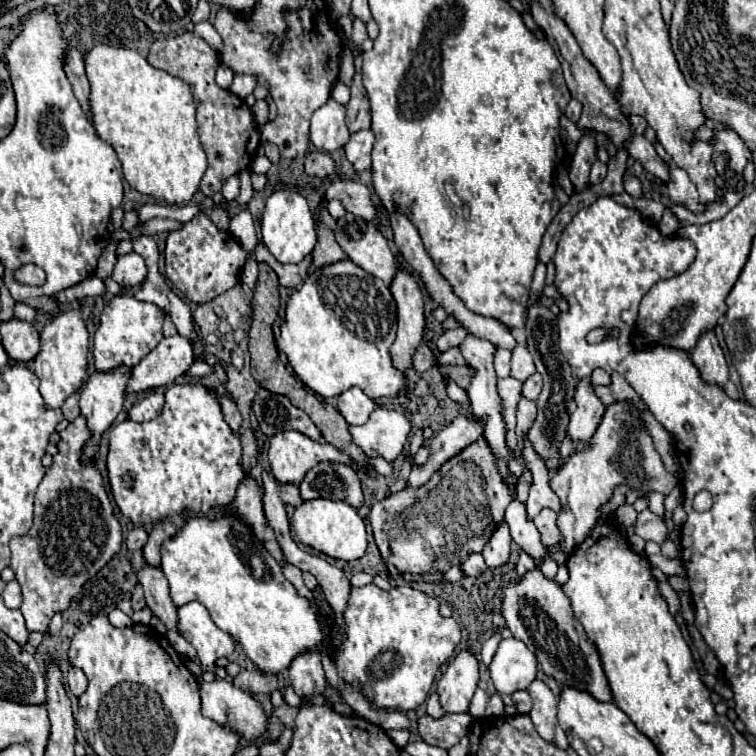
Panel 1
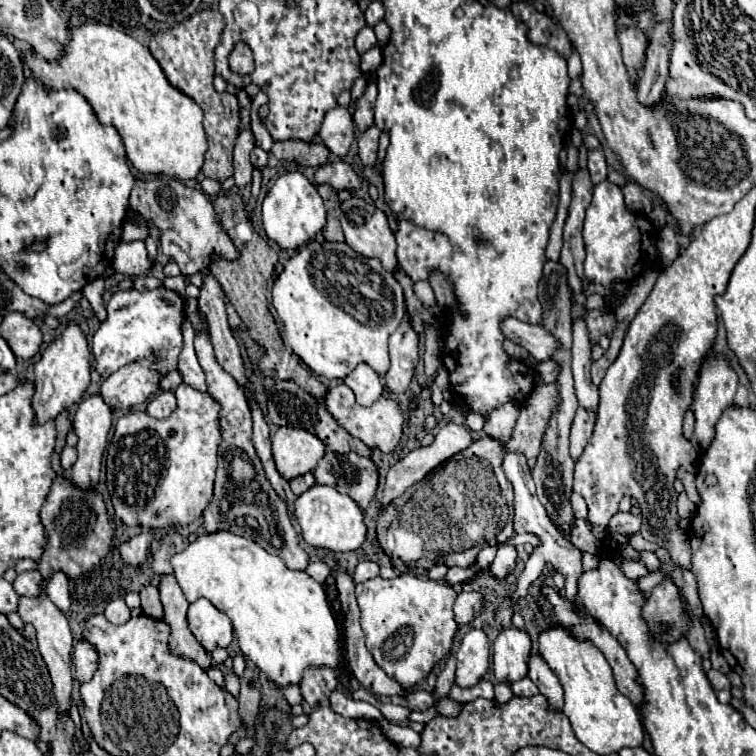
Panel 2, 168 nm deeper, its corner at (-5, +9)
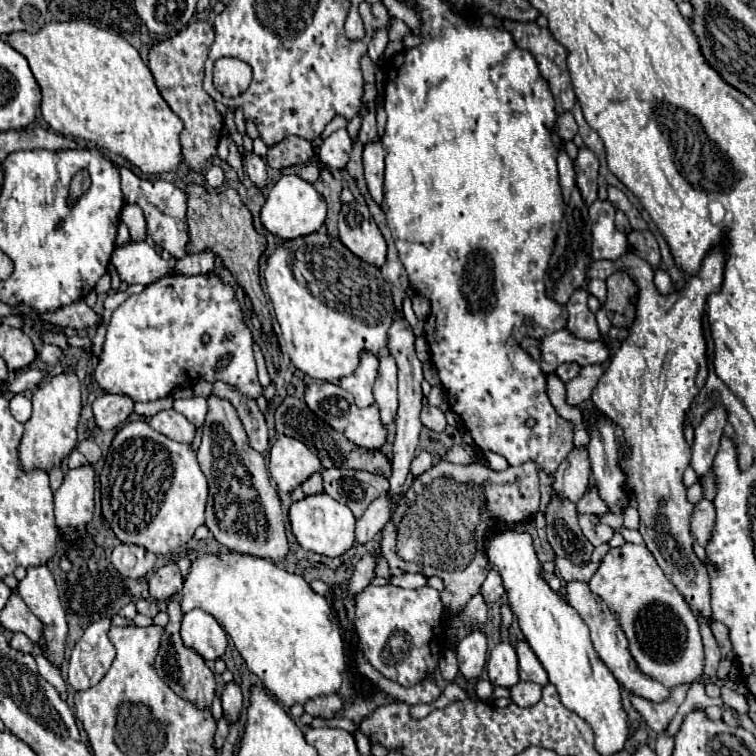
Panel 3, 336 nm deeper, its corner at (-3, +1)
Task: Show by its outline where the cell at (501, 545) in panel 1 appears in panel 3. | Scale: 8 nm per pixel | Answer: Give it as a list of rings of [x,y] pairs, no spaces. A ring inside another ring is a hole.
[[[491,571],[485,579],[485,583],[481,585],[481,595],[485,599],[485,603],[495,603],[501,599],[501,595],[505,593],[503,585],[501,585],[501,577],[497,571]]]

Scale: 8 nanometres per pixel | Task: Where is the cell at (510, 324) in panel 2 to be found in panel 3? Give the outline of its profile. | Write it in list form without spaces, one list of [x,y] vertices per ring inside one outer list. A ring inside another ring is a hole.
[[[569,329],[555,331],[541,339],[541,367],[545,373],[555,373],[557,365],[575,361],[579,365],[603,365],[611,357],[611,349],[601,341],[585,341],[569,333]]]

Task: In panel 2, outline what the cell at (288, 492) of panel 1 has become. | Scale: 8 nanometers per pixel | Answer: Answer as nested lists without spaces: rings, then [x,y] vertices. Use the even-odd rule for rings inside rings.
[[[305,473],[305,475],[301,475],[301,477],[291,479],[289,483],[291,483],[291,491],[293,491],[295,495],[301,495],[301,493],[305,493],[309,487],[315,485],[315,479],[313,479],[313,473]]]

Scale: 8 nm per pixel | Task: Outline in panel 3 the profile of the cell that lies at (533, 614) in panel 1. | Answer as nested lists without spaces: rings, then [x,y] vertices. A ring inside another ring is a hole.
[[[679,685],[671,689],[671,699],[665,703],[645,701],[643,697],[637,697],[637,695],[631,695],[631,701],[633,701],[633,707],[639,711],[639,715],[643,717],[643,721],[655,733],[663,733],[669,727],[673,715],[677,713],[677,707],[683,703],[685,693],[687,693],[687,685]]]

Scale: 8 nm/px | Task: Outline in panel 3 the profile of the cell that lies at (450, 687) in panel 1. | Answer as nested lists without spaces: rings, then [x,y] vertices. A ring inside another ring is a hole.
[[[481,629],[467,633],[457,645],[459,671],[465,679],[479,679],[487,661],[487,637]]]

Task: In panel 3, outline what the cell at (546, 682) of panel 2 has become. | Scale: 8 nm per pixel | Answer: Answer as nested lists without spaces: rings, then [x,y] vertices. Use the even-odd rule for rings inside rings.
[[[515,639],[515,651],[519,657],[519,677],[523,681],[535,681],[539,685],[547,685],[547,671],[543,669],[543,665],[539,663],[537,655],[533,653],[533,649],[529,647],[529,643],[525,639]]]

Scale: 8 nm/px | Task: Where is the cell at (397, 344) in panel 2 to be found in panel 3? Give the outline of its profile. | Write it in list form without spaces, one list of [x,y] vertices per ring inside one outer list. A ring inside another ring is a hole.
[[[381,351],[379,357],[381,365],[373,387],[373,395],[375,395],[375,405],[381,411],[381,423],[389,425],[391,421],[395,421],[397,415],[397,365],[389,353],[383,357]]]

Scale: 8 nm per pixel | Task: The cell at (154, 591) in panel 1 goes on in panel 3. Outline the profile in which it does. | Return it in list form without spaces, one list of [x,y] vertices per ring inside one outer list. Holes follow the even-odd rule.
[[[169,601],[167,607],[169,613],[169,623],[165,627],[165,635],[161,637],[161,647],[157,653],[157,661],[155,661],[155,669],[159,673],[159,677],[185,701],[197,705],[199,709],[207,709],[211,707],[213,699],[215,699],[215,677],[211,673],[211,669],[205,665],[205,661],[189,647],[183,645],[181,637],[179,637],[179,625],[181,625],[181,607],[177,601]]]

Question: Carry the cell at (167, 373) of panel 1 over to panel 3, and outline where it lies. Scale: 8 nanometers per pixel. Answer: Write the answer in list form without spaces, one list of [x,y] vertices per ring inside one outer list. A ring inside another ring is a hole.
[[[103,393],[93,403],[95,423],[101,431],[121,427],[131,413],[133,413],[133,399],[127,395]]]

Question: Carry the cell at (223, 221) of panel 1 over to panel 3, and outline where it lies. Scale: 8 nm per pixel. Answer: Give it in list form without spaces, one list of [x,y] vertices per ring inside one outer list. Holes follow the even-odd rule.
[[[189,183],[185,187],[185,193],[187,193],[187,225],[189,225],[189,243],[185,251],[197,253],[203,249],[211,249],[217,257],[221,257],[225,267],[233,273],[237,283],[249,295],[253,303],[253,311],[257,313],[263,325],[263,331],[271,335],[271,315],[267,309],[267,299],[259,285],[259,257],[263,255],[267,241],[263,235],[255,231],[249,209],[241,203],[235,189],[211,193],[197,183]]]

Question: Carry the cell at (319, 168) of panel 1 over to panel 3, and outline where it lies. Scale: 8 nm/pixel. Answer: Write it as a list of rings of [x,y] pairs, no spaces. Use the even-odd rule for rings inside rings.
[[[285,137],[285,141],[279,141],[277,145],[269,147],[267,151],[267,163],[271,169],[283,169],[297,163],[307,163],[313,157],[313,147],[307,139],[301,137]]]

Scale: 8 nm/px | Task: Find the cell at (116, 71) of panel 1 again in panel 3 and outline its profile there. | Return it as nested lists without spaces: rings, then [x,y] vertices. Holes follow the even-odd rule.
[[[49,21],[37,33],[9,33],[7,41],[29,61],[29,67],[43,95],[43,119],[57,133],[85,139],[99,149],[117,153],[149,175],[177,169],[177,165],[181,163],[179,133],[183,131],[183,121],[169,109],[169,105],[157,91],[149,67],[143,63],[137,49],[123,37],[113,35],[105,29],[97,29],[95,25],[83,21]]]

